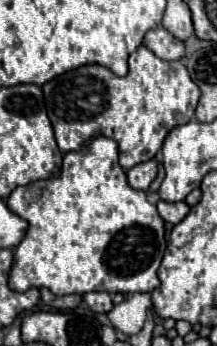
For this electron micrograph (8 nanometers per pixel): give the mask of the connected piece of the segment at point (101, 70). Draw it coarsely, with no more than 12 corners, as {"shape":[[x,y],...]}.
{"shape":[[139,46],[127,76],[81,66],[43,86],[63,154],[97,136],[129,170],[193,120],[187,68]]}

